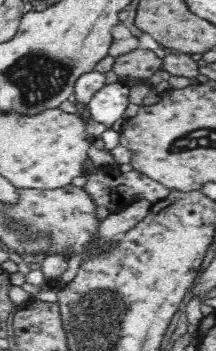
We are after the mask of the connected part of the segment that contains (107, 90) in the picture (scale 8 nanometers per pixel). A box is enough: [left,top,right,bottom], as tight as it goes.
[88,81,129,127]

